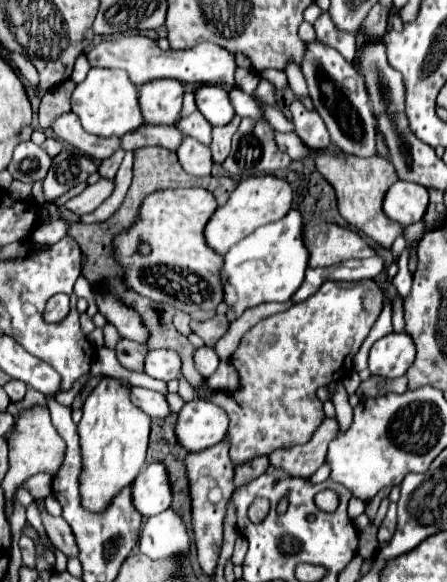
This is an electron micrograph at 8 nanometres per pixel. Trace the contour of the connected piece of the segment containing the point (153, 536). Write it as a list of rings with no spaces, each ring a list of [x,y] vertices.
[[[172,509],[148,517],[142,527],[138,549],[150,559],[190,557],[190,535],[182,517]]]

